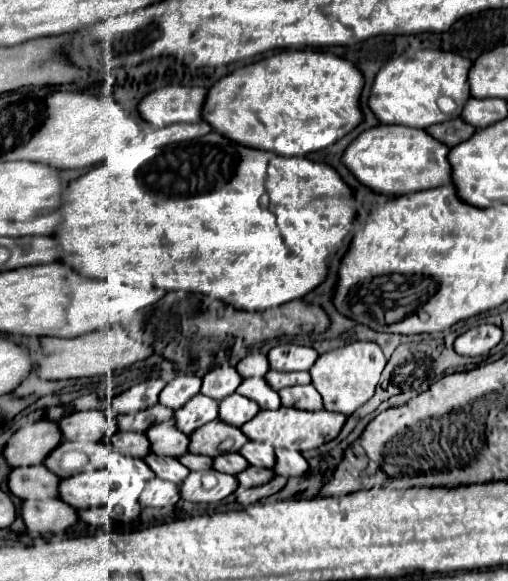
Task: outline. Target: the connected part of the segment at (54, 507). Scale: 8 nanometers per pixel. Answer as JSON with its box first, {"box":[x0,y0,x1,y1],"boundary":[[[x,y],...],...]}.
{"box":[20,499,78,533],"boundary":[[[60,499],[48,501],[24,501],[20,511],[28,531],[36,533],[56,533],[72,527],[78,521],[78,513],[68,503]]]}

